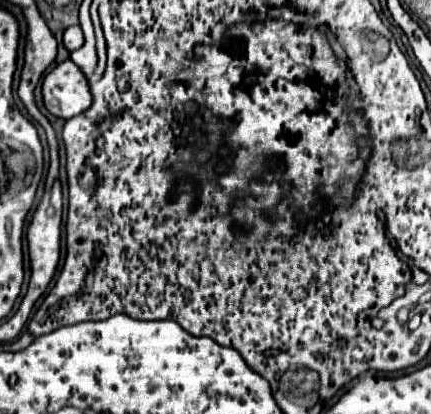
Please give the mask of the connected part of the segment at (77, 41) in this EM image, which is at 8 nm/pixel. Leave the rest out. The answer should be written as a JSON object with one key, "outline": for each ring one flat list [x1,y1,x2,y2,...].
{"outline":[[79,25,69,27,69,29,65,31,65,35,63,35,63,43,65,43,65,47,67,47,69,51,79,49,79,47,83,45,83,31,81,31,81,27,79,27]]}

